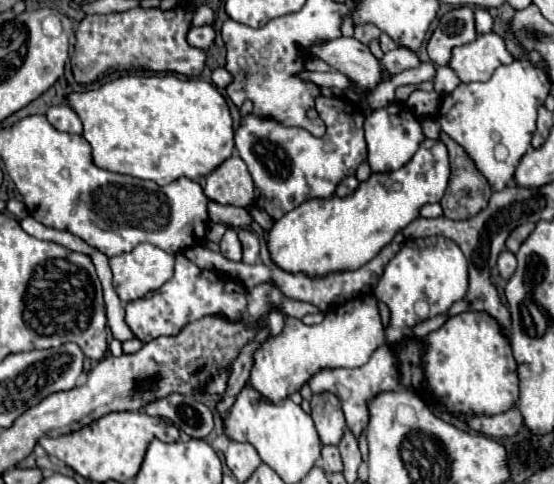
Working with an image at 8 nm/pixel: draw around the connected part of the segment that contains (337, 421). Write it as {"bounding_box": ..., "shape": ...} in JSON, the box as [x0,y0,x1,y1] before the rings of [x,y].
{"bounding_box":[310,391,346,445],"shape":[[[328,391],[314,393],[310,399],[310,407],[312,407],[310,415],[314,419],[320,441],[324,445],[336,445],[342,439],[342,433],[346,429],[340,399]]]}

